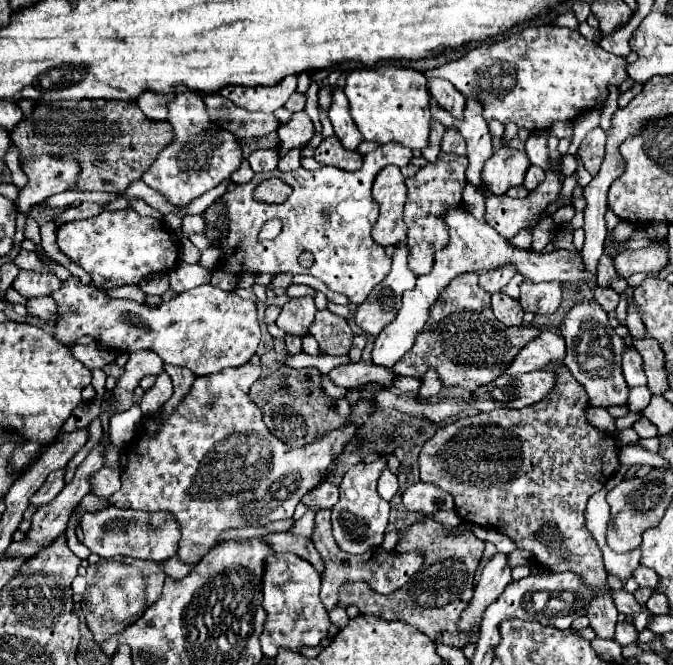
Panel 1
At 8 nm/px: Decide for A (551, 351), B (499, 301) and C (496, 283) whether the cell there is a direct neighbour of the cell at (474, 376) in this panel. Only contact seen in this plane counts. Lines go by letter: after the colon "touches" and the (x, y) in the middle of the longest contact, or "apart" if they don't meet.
A: touches (523, 347)
B: touches (497, 319)
C: touches (481, 287)

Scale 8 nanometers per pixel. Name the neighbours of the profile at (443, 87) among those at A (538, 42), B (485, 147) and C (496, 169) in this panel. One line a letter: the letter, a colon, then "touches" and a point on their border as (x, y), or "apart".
A: touches (451, 83)
B: touches (451, 114)
C: apart

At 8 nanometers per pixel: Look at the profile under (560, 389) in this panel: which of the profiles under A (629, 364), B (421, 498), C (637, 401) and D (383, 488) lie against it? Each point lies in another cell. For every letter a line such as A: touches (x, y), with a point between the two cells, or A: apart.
A: apart
B: touches (443, 489)
C: apart
D: apart

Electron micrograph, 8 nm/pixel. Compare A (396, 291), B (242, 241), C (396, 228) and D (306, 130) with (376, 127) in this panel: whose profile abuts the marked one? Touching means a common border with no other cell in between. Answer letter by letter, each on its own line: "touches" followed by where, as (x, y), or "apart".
A: apart
B: touches (397, 143)
C: apart
D: apart

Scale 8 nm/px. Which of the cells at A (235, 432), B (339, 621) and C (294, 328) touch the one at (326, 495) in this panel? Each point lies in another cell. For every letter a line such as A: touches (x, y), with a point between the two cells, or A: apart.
A: touches (311, 488)
B: apart
C: apart

